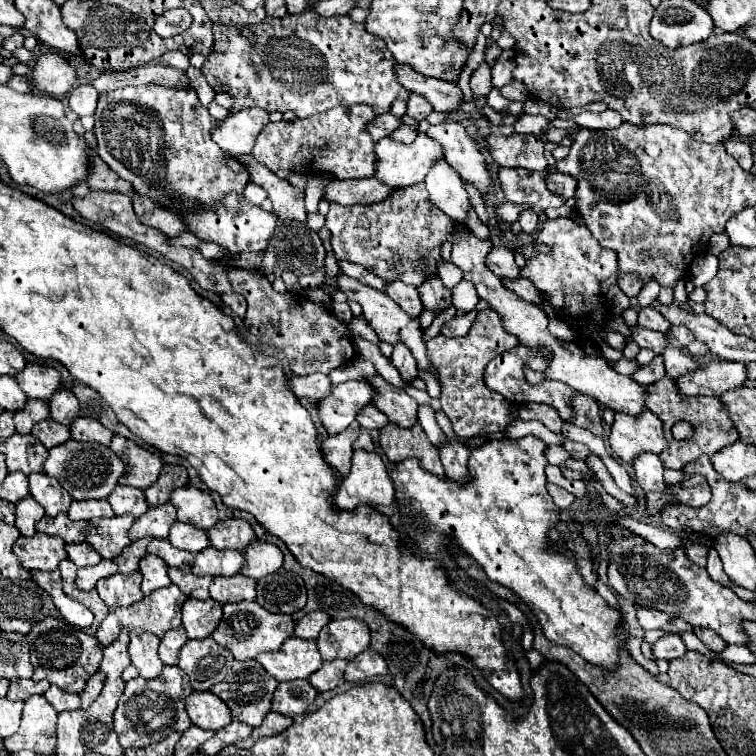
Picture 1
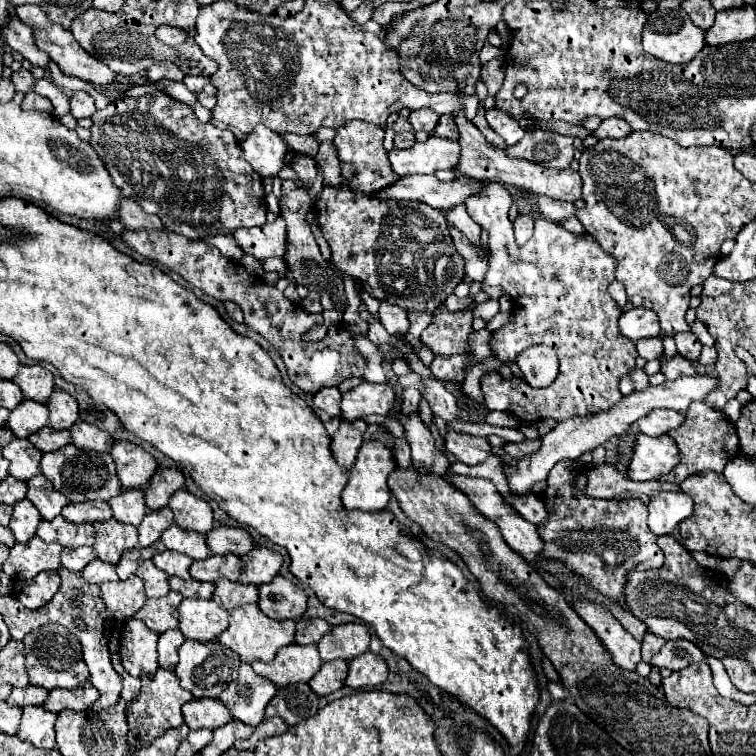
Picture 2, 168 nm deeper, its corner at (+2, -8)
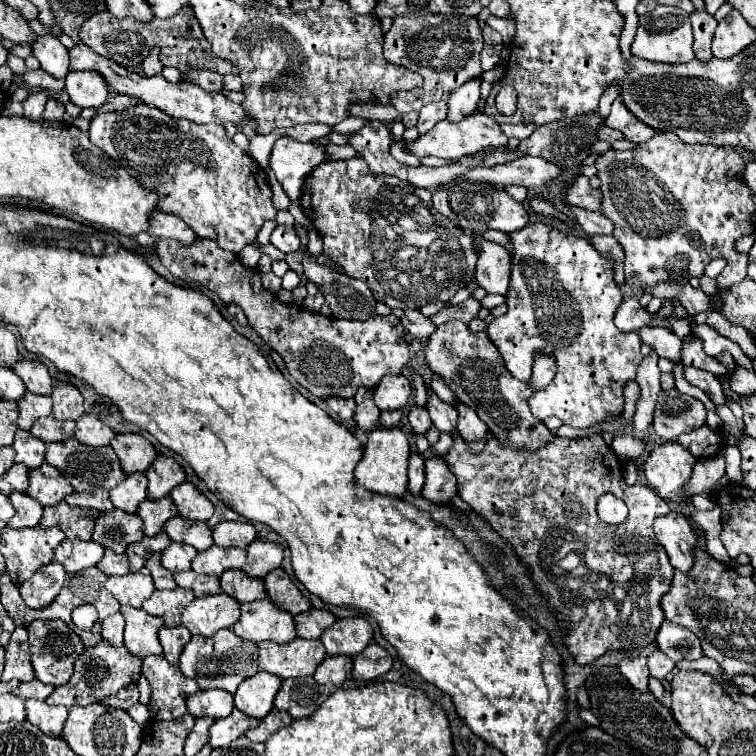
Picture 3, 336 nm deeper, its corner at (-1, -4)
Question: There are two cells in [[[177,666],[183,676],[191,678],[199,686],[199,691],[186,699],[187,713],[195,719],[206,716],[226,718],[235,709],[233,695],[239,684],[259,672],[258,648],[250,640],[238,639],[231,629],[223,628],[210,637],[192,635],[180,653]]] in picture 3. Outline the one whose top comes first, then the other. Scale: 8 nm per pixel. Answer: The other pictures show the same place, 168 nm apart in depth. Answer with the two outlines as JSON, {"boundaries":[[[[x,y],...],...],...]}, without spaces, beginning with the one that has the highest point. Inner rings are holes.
{"boundaries":[[[[223,628],[210,637],[192,635],[177,666],[183,676],[198,684],[199,690],[221,689],[234,695],[241,682],[259,672],[258,648],[250,640],[238,639],[231,629]]],[[[221,689],[199,690],[186,699],[188,714],[198,719],[210,716],[213,719],[226,718],[235,709],[233,695]]]]}

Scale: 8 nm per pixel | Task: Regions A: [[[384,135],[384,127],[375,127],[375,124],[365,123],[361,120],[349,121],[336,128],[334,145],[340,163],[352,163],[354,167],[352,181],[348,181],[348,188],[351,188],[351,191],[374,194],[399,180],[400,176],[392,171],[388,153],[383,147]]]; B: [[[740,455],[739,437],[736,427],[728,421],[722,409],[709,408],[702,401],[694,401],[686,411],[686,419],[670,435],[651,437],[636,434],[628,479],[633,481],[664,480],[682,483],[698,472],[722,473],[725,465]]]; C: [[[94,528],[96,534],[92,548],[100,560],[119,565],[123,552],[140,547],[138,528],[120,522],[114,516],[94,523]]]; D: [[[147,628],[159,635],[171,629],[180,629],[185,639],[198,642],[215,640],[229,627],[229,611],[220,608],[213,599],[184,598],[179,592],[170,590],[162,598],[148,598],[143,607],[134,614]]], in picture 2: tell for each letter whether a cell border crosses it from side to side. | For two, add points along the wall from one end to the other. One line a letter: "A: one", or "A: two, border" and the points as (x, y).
A: one
B: two, border (670, 435), (677, 446), (679, 463), (663, 479)
C: one
D: two, border (184, 598), (177, 606), (179, 614), (178, 628)

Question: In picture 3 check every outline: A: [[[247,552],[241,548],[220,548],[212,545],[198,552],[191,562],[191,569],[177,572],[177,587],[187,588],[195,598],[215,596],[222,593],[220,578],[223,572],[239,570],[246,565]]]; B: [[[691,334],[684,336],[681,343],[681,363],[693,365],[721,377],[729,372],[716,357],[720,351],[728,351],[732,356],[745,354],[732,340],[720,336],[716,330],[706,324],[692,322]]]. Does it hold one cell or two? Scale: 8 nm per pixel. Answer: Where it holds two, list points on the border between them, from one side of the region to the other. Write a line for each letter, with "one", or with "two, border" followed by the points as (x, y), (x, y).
A: two, border (190, 569), (198, 573), (213, 574), (218, 577)
B: two, border (691, 334), (696, 335), (701, 340), (703, 348), (714, 357)

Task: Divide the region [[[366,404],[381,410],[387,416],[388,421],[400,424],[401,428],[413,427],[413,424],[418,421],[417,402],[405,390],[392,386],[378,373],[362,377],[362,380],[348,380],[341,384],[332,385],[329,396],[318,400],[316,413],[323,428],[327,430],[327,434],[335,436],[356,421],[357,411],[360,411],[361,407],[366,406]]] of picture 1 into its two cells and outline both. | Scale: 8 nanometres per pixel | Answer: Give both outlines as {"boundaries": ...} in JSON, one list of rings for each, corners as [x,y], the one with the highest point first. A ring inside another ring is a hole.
{"boundaries":[[[[378,373],[362,377],[362,380],[373,389],[372,406],[381,410],[388,421],[400,424],[401,428],[416,424],[418,404],[405,390],[392,386]]],[[[348,380],[341,384],[332,385],[329,396],[318,400],[316,405],[317,416],[323,424],[323,428],[327,430],[327,434],[335,436],[335,434],[339,434],[339,432],[348,428],[350,424],[356,421],[357,411],[360,411],[361,407],[366,406],[366,404],[372,405],[373,396],[373,389],[368,384],[363,383],[363,380]]]]}

